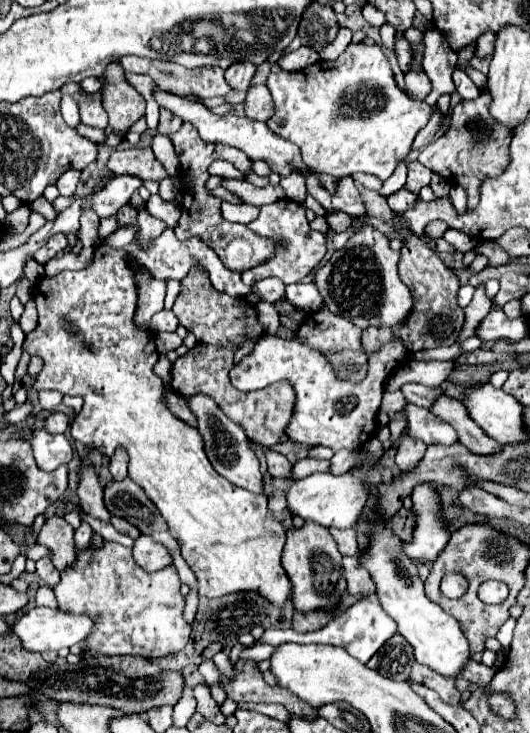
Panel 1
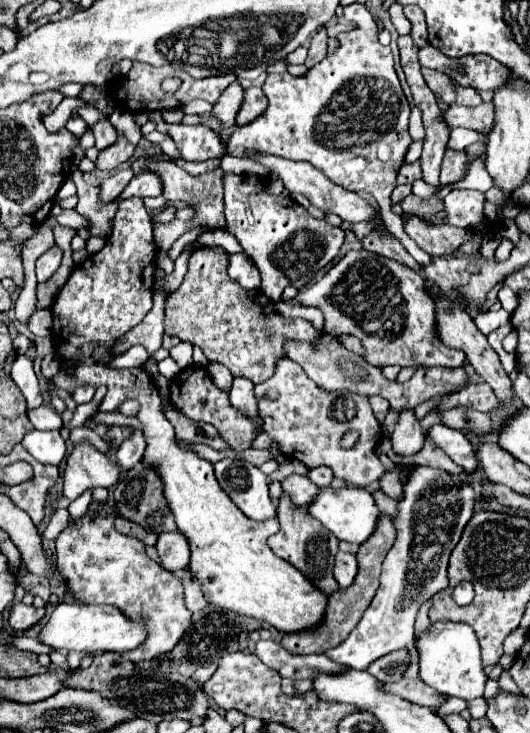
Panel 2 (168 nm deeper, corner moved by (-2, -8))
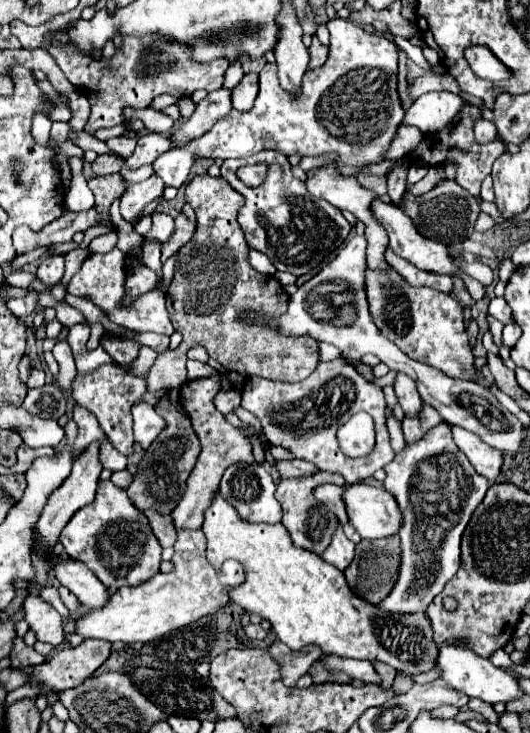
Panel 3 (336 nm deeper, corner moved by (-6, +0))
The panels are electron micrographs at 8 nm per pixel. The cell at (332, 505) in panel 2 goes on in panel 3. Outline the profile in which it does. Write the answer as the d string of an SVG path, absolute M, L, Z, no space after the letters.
M367 483L349 485L343 493L349 523L363 539L381 539L399 531L401 511L389 491Z

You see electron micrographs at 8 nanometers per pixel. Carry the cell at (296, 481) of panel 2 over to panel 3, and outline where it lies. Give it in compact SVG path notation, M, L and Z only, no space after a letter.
M323 483L323 485L319 485L317 489L313 489L313 495L317 497L317 501L321 501L323 505L327 505L327 507L337 515L337 519L341 521L341 525L347 523L345 505L343 505L343 501L341 501L343 491L345 491L343 487L333 485L333 483Z

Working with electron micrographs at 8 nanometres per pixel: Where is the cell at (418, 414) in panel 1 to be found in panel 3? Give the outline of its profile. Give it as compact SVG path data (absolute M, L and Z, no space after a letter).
M451 425L451 433L453 433L453 439L459 445L459 449L467 455L467 459L475 467L475 471L481 473L483 477L487 477L489 481L495 481L495 477L499 475L499 469L501 469L503 453L485 445L475 433L469 433L467 429L461 429L457 425Z

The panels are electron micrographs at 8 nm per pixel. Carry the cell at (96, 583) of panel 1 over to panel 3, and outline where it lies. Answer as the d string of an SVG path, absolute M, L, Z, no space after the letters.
M99 481L95 501L81 507L63 527L61 543L67 555L83 561L109 591L125 585L141 585L159 573L161 545L149 529L147 517L135 509L125 489L115 487L111 481Z

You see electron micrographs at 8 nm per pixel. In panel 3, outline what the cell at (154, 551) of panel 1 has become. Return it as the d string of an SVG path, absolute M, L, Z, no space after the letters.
M219 377L195 379L195 381L187 381L181 385L181 405L187 411L187 415L193 423L193 429L201 441L201 453L199 453L195 469L191 471L191 475L187 479L187 489L183 493L183 499L171 513L177 531L201 529L203 513L209 507L209 501L213 499L213 493L219 489L219 481L221 481L221 475L225 473L225 469L237 461L243 461L243 459L253 461L249 437L245 437L241 429L233 427L213 403L213 399L219 391L221 391Z

